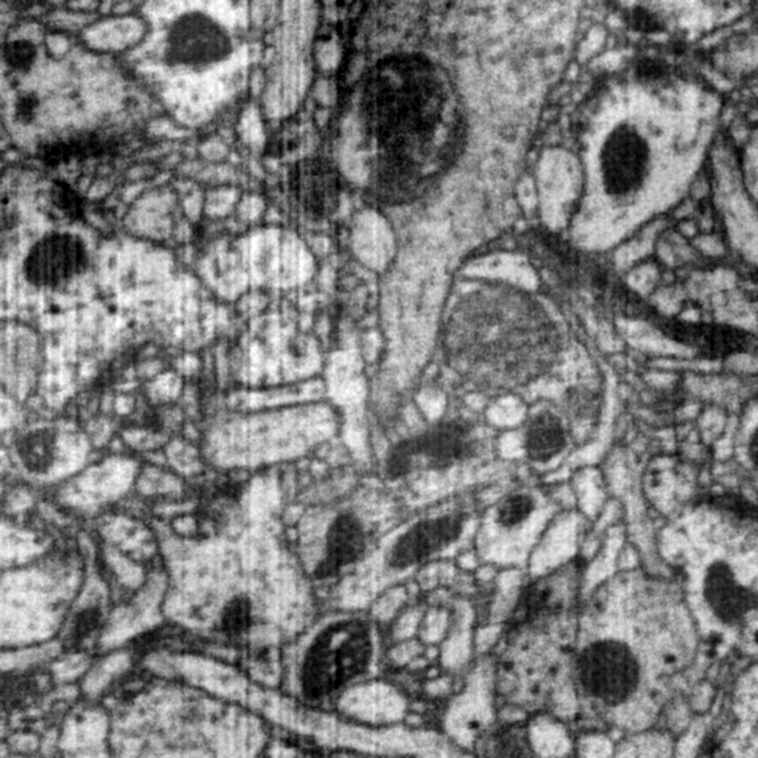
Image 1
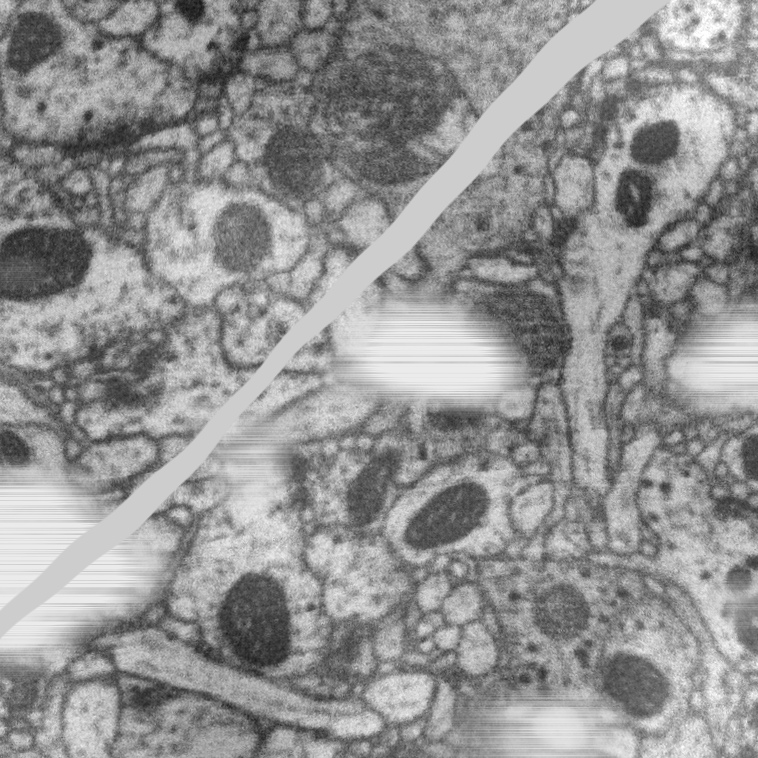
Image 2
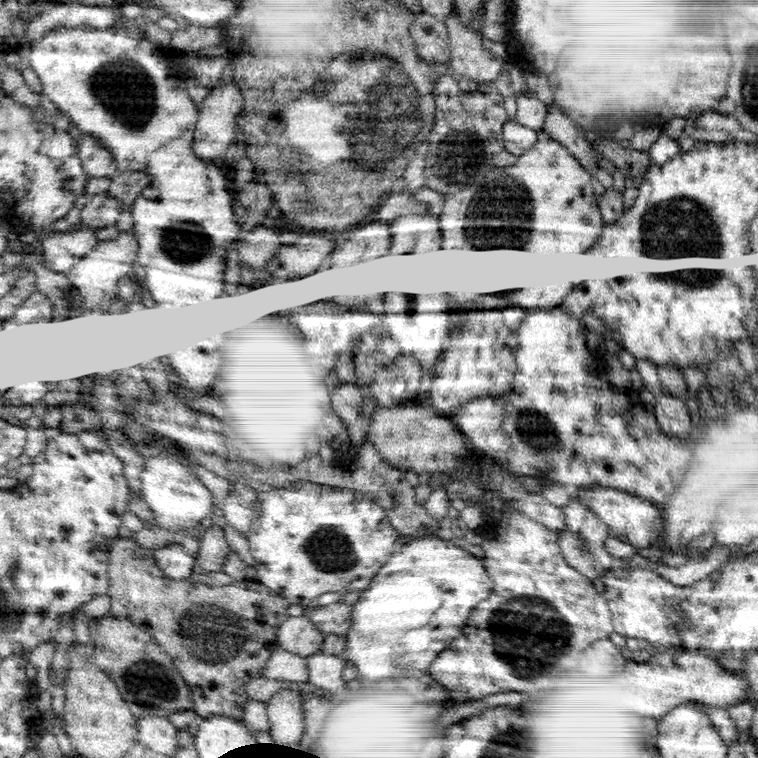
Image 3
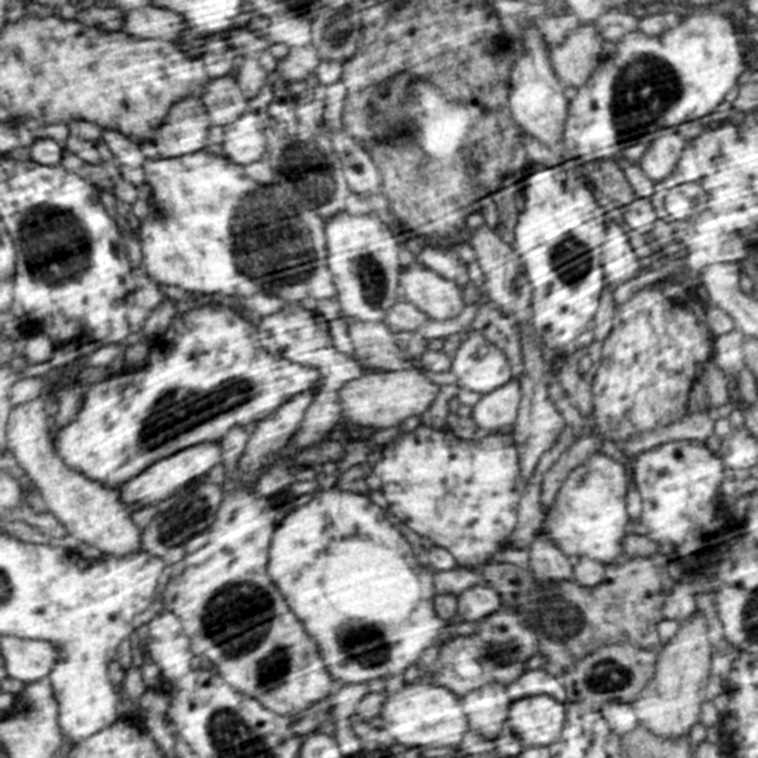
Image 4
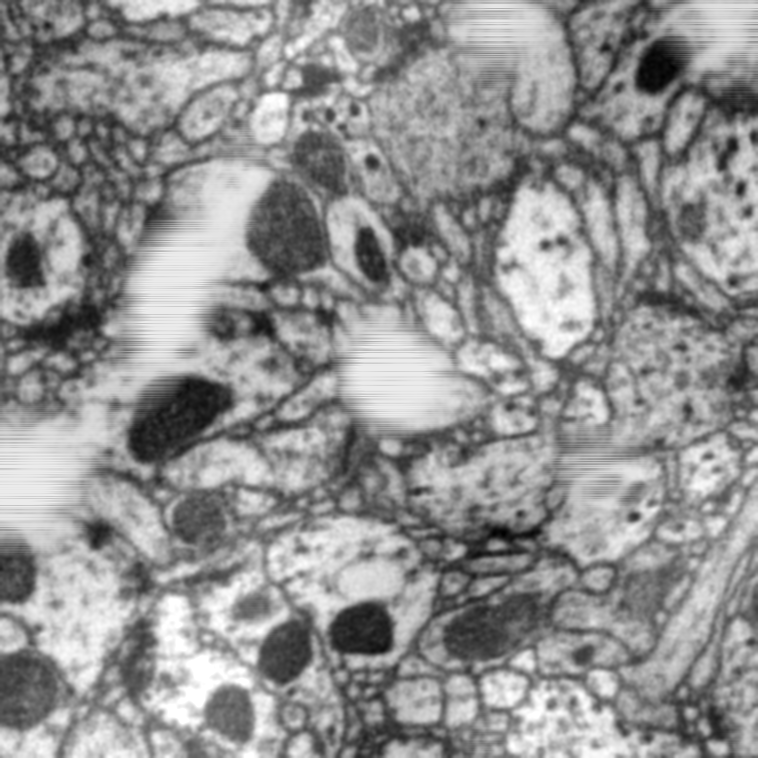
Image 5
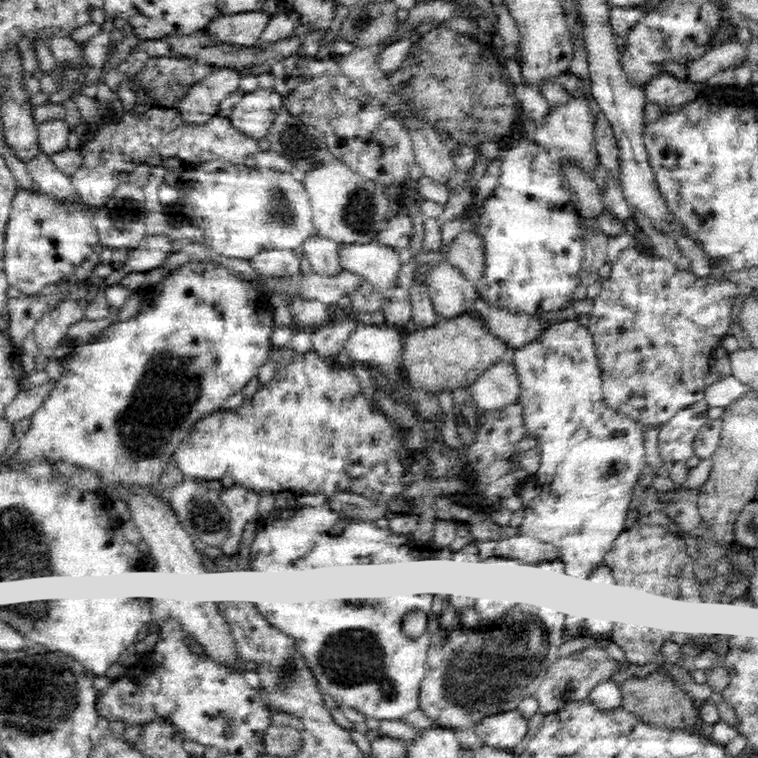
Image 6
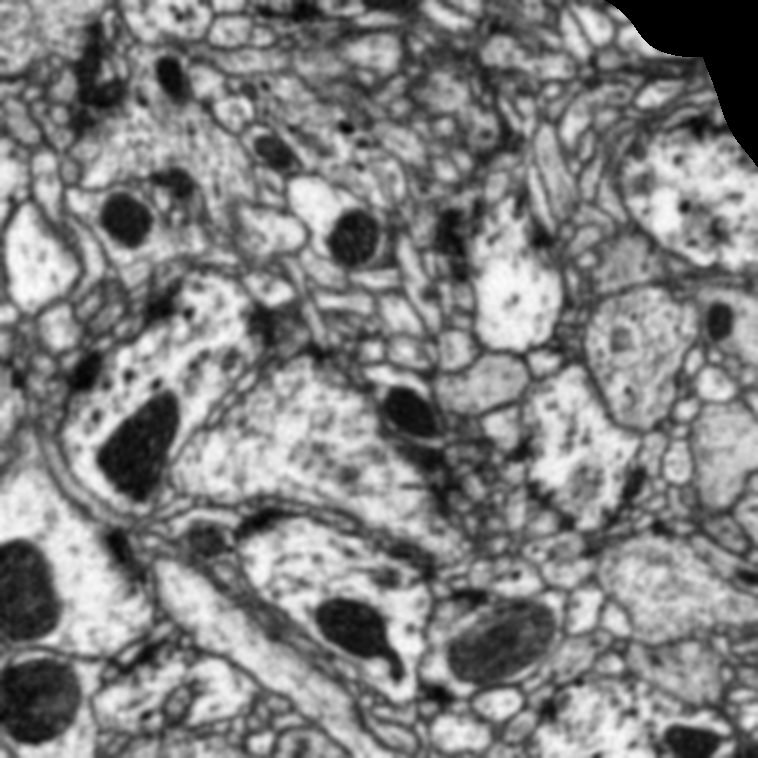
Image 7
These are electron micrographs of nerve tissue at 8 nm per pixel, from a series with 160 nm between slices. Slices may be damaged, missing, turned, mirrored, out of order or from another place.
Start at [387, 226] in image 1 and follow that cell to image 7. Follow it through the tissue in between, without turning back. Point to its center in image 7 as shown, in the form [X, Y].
[457, 351]

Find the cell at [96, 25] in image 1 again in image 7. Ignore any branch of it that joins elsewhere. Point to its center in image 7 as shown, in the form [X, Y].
[227, 32]

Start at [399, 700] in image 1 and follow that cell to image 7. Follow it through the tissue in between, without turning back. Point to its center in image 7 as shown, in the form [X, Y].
[451, 733]

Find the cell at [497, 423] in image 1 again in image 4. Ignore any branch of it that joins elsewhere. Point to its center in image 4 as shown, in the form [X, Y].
[497, 409]

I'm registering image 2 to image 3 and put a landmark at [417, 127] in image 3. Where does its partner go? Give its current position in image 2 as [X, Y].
[342, 125]

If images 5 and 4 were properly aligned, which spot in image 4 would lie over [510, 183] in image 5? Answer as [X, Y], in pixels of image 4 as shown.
[513, 166]

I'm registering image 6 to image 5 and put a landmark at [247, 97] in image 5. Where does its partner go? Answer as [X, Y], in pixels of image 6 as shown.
[234, 104]

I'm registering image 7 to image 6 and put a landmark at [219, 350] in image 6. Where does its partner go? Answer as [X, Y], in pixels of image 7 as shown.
[216, 373]

